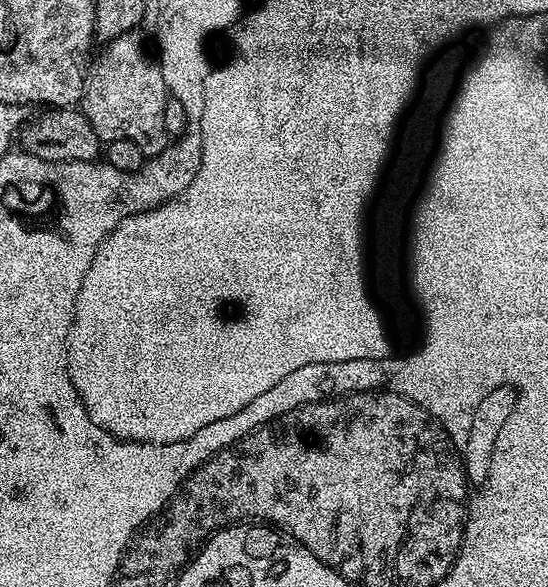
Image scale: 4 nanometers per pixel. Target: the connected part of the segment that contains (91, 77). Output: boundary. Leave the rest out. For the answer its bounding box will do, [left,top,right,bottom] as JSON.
[80,33,168,156]

